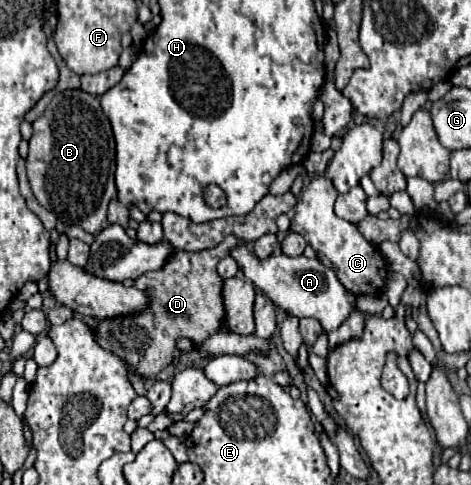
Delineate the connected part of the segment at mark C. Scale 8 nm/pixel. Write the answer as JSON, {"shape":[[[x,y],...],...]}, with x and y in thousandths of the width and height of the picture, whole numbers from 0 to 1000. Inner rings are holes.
{"shape":[[[662,365],[658,377],[645,381],[628,427],[611,439],[616,447],[616,476],[645,485],[658,509],[671,518],[679,542],[709,555],[722,584],[752,600],[756,608],[794,608],[815,600],[815,584],[824,571],[824,555],[815,530],[807,526],[803,509],[781,501],[769,480],[756,472],[752,460],[739,460],[709,439],[709,414],[718,394],[709,390],[696,365]]]}

